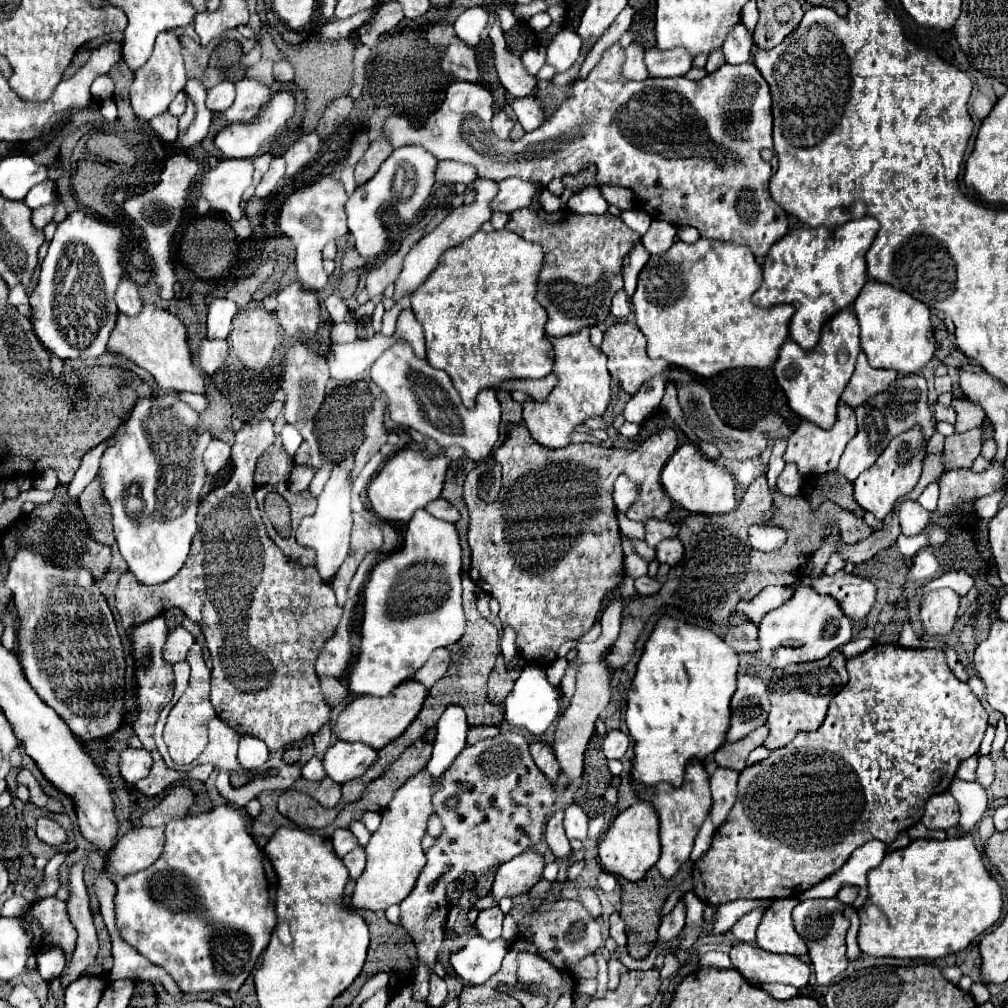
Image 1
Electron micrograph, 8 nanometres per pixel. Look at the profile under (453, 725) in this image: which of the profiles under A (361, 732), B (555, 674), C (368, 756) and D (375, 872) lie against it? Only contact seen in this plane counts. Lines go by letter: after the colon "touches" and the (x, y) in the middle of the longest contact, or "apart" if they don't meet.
A: apart
B: apart
C: apart
D: touches (429, 773)

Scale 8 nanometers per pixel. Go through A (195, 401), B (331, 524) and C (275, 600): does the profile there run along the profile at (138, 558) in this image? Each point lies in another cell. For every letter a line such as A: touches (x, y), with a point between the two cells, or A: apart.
A: touches (188, 404)
B: apart
C: touches (185, 559)

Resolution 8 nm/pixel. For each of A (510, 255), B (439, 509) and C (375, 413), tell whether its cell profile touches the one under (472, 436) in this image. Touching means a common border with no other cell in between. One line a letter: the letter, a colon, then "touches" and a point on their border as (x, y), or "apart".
A: touches (456, 388)
B: apart
C: touches (386, 407)

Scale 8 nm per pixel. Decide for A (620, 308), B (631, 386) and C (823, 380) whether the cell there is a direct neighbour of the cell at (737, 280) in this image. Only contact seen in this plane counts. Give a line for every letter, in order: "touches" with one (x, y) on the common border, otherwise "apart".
A: touches (631, 306)
B: touches (646, 350)
C: touches (778, 352)

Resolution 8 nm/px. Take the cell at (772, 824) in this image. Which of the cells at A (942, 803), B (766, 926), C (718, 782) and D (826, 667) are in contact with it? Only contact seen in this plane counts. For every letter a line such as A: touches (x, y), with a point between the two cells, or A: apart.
A: touches (928, 799)
B: touches (784, 898)
C: touches (735, 801)
D: touches (826, 712)

